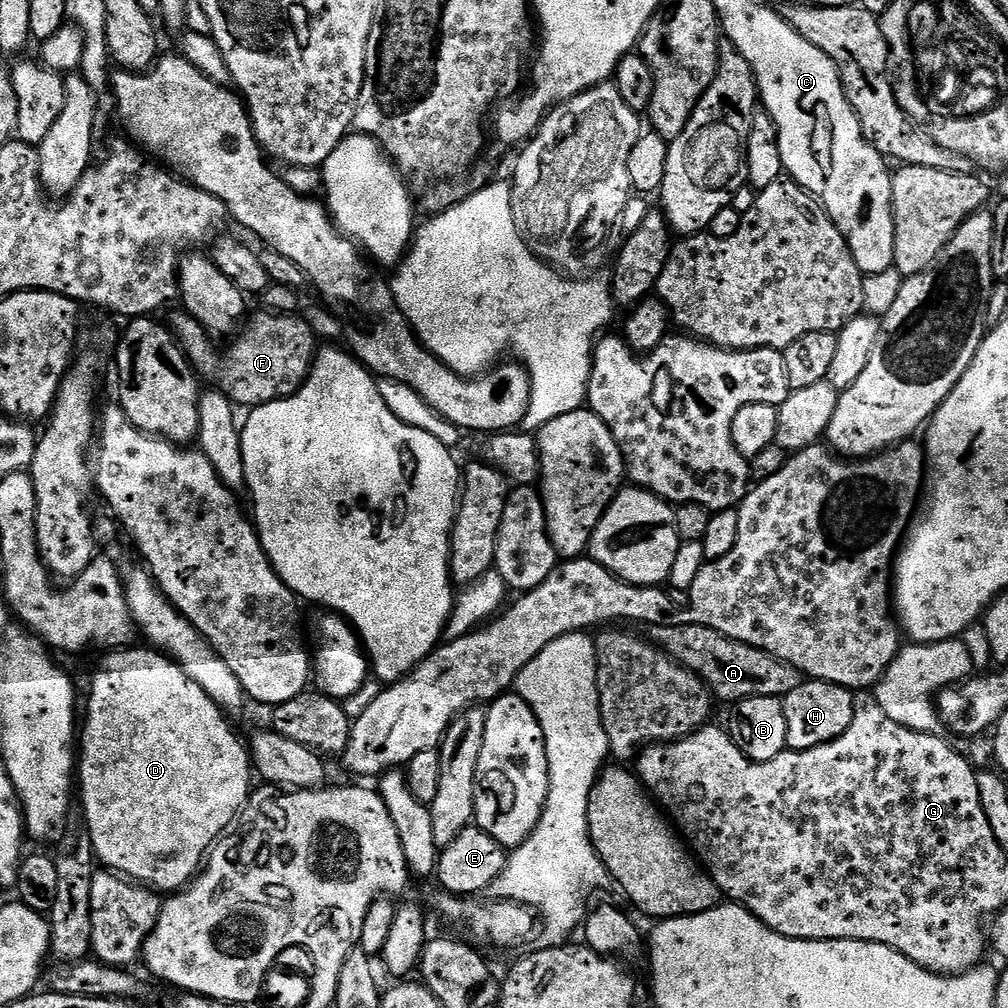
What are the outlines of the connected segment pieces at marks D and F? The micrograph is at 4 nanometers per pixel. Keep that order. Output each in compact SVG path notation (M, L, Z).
M128 646L123 650L112 650L107 653L108 656L96 668L96 674L92 678L92 686L88 690L88 713L83 713L82 716L82 731L78 736L78 800L84 803L84 820L88 823L86 835L92 842L92 851L95 859L99 861L105 869L111 870L133 882L139 882L160 894L175 894L188 887L192 883L194 877L199 873L211 847L225 835L237 823L240 812L244 808L245 802L248 801L250 793L253 791L254 783L254 769L250 759L249 749L239 740L238 737L232 733L232 728L228 725L229 717L215 704L213 700L206 694L206 690L202 690L202 686L198 686L198 682L194 682L187 674L177 666L175 662L168 659L167 656L161 654L159 651L153 650L151 647L143 646L144 648L136 648L137 646Z
M260 310L252 321L249 319L239 329L238 335L231 341L233 344L221 356L212 345L215 344L213 337L193 316L179 315L173 318L170 328L193 368L205 381L213 380L216 383L213 385L226 393L233 405L245 404L248 410L294 395L304 385L316 358L318 337L304 319L292 314Z

